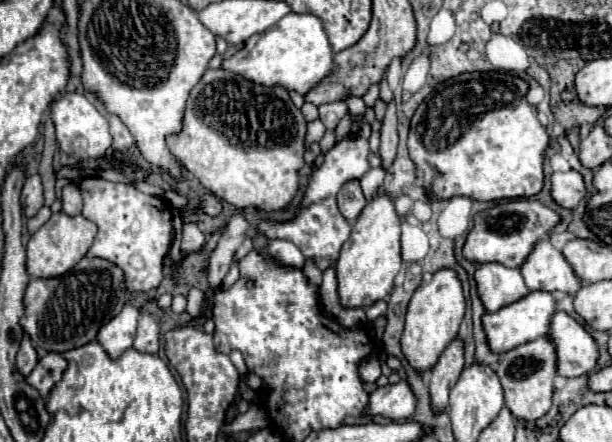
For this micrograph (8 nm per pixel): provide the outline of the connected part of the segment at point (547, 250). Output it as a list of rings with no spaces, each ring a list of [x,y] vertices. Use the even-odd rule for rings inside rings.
[[[549,238],[535,242],[533,250],[521,264],[521,274],[529,290],[567,292],[575,294],[581,288],[581,280],[565,260],[565,256],[551,246]]]

